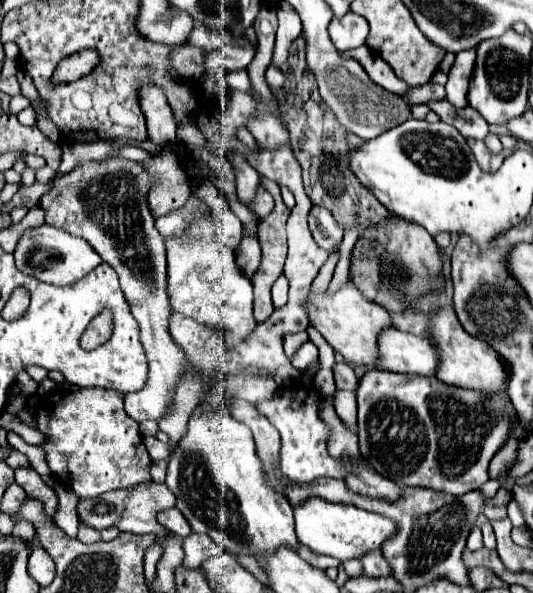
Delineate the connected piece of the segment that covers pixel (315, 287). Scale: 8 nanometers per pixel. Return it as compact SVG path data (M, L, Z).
M339 249L336 251L336 253L329 255L326 263L324 263L324 265L321 267L318 275L312 282L311 290L314 293L321 293L327 290L338 261Z

